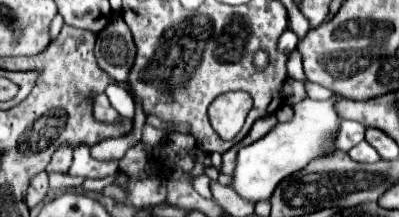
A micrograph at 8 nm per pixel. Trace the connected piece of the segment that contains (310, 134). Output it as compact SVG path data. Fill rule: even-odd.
M336 97L328 101L314 101L314 99L304 99L296 105L292 105L294 119L288 123L278 123L268 135L258 139L256 143L242 147L238 151L234 175L230 181L230 187L244 199L244 201L264 201L270 199L274 187L288 175L304 169L308 161L316 159L322 151L322 147L328 143L330 135L338 129L340 117L334 111L334 101Z

